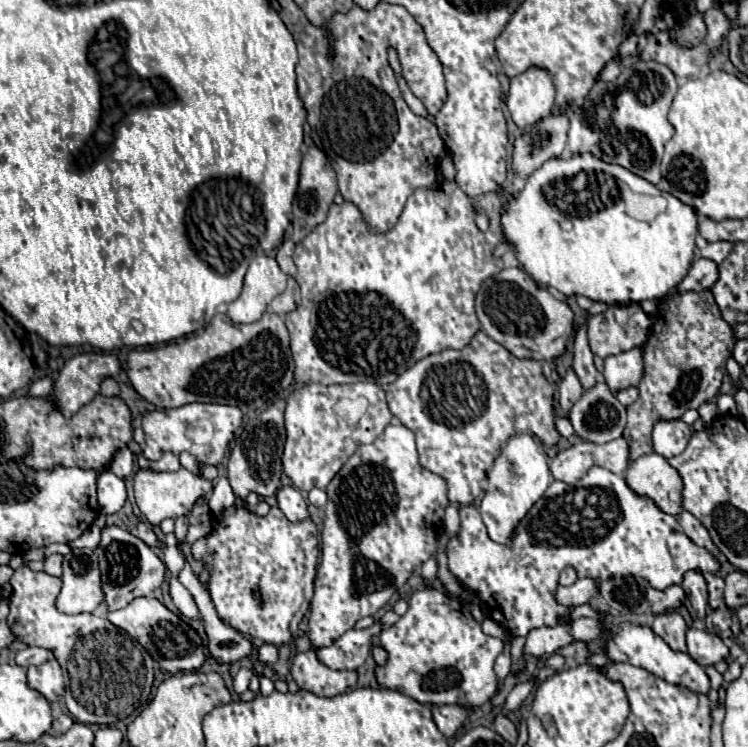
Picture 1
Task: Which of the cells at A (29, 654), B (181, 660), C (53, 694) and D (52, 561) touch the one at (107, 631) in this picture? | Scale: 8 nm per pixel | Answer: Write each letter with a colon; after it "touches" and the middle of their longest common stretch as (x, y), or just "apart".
A: touches (37, 646)
B: touches (131, 636)
C: touches (66, 678)
D: touches (50, 574)

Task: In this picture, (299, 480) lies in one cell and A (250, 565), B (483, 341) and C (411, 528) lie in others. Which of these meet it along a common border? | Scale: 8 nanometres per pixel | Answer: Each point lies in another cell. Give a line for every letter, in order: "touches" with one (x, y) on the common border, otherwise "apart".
A: apart
B: touches (390, 410)
C: touches (354, 453)

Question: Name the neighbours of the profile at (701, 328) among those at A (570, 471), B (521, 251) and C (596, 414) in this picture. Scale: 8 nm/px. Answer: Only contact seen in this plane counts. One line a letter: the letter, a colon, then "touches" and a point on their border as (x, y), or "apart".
A: touches (631, 445)
B: touches (667, 294)
C: touches (626, 421)

